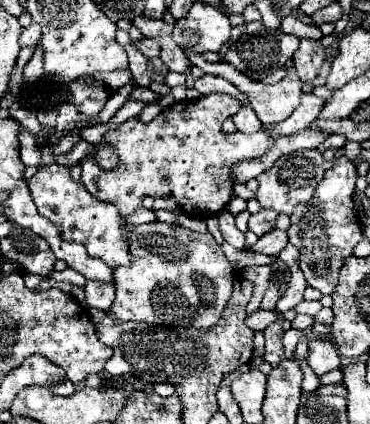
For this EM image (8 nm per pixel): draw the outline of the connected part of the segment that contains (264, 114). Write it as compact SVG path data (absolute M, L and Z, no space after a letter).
M185 51L185 55L187 55L187 59L191 61L193 67L199 67L199 69L203 69L205 73L211 73L211 75L219 75L219 77L231 81L237 89L245 91L245 93L249 95L249 101L251 101L253 111L257 113L257 117L261 119L263 125L271 125L271 123L285 121L285 117L289 117L289 115L293 113L293 109L297 109L297 105L301 103L301 95L303 95L301 85L303 85L303 83L301 83L301 79L297 77L297 71L295 71L295 69L289 69L287 75L285 75L279 83L275 83L275 85L263 85L263 83L257 83L257 81L249 79L247 75L239 73L233 65L229 65L229 63L225 63L225 61L209 63L209 61L205 61L201 55L197 55L197 53L189 53L189 51Z

